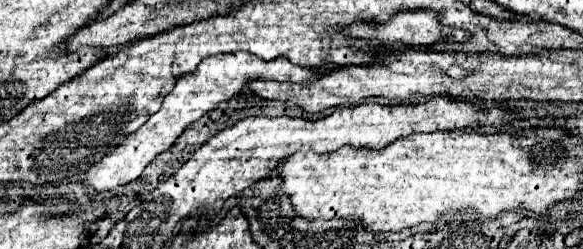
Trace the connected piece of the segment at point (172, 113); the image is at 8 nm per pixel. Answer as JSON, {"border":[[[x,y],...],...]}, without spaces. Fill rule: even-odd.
{"border":[[[247,52],[209,56],[207,60],[203,60],[199,64],[199,68],[195,72],[183,74],[177,80],[175,88],[165,96],[159,112],[155,112],[137,132],[129,134],[109,156],[105,156],[101,162],[89,166],[85,170],[83,182],[93,186],[97,192],[103,192],[103,190],[113,190],[113,188],[117,188],[121,184],[137,180],[141,176],[141,172],[145,170],[145,166],[155,156],[159,156],[161,152],[169,150],[189,124],[199,120],[203,114],[211,112],[217,104],[235,98],[237,94],[243,92],[243,88],[247,88],[253,80],[259,80],[259,78],[261,80],[277,80],[277,82],[311,84],[313,80],[321,78],[321,72],[317,68],[295,66],[285,56],[283,58],[275,58],[271,62],[263,62],[257,56],[247,54]]]}

